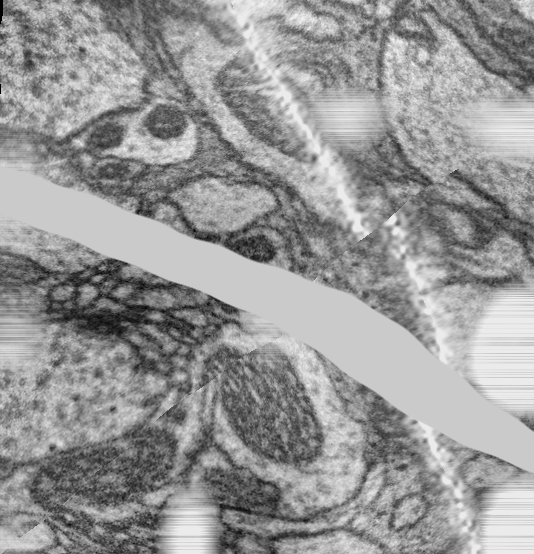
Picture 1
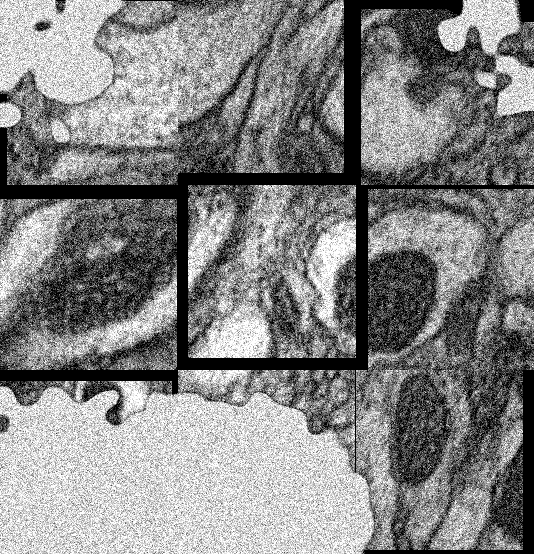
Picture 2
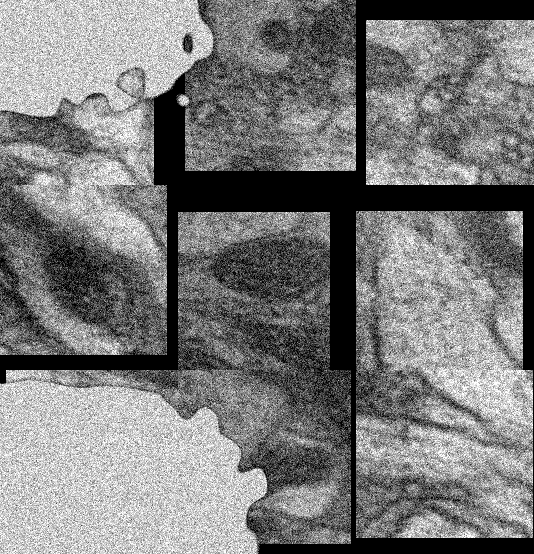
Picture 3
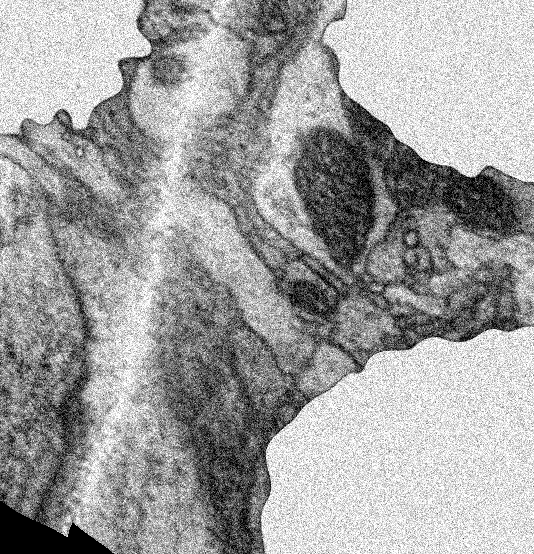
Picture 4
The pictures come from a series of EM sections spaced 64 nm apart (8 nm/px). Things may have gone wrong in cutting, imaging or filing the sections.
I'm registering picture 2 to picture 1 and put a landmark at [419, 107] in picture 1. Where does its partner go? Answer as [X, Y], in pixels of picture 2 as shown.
[137, 113]

